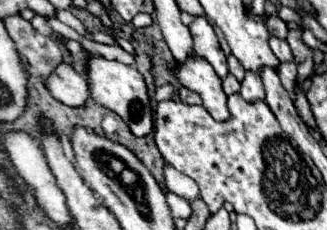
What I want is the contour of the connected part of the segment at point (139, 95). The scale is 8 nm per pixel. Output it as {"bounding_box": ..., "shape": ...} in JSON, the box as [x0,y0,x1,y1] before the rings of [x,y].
{"bounding_box":[86,53,152,137],"shape":[[[88,53],[86,59],[86,77],[88,77],[88,87],[90,87],[90,97],[118,113],[130,127],[130,131],[138,137],[144,137],[152,131],[152,111],[150,111],[150,101],[146,95],[146,85],[142,75],[136,71],[136,67],[124,65],[120,61],[108,61],[102,55]]]}

